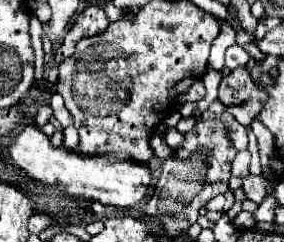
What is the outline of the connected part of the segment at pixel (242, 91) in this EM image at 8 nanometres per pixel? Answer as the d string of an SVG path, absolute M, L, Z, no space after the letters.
M237 67L227 77L221 79L219 101L223 105L227 105L227 107L237 107L243 101L249 101L255 95L259 95L259 91L260 102L264 103L268 97L267 91L263 91L256 85L253 85L253 79L251 79L247 67Z

